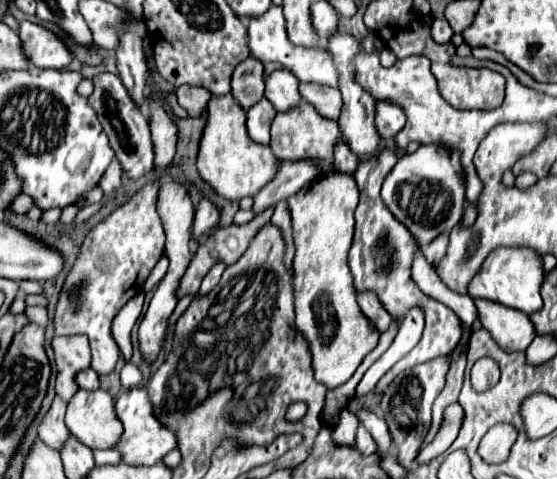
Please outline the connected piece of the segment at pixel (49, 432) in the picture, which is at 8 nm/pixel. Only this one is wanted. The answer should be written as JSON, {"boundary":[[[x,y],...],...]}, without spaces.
{"boundary":[[[55,394],[51,408],[47,410],[43,422],[39,424],[39,438],[55,450],[59,450],[59,446],[71,436],[63,418],[65,418],[65,402],[61,400],[59,394]]]}

